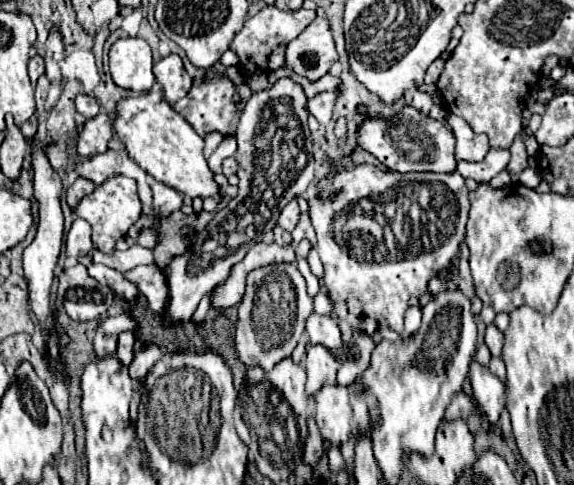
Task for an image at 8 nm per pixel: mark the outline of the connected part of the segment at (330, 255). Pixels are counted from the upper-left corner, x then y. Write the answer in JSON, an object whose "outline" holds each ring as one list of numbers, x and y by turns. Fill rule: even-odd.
{"outline":[[354,164,346,170,336,172,330,178,328,188,318,194,312,196,308,200,308,214,312,220,312,226,316,230,316,248,320,254,320,260,324,264,324,286,328,288,328,298,330,298,330,306,332,306,332,320,336,320,336,324,340,326,340,332,344,336,344,344,352,344,352,334,356,330,372,334,376,328,390,328,398,334,402,334,404,330,404,312,408,308,408,300,412,296,422,296,428,290,428,280,432,276,436,276,438,272,446,270,452,262,452,258,458,254,458,246,464,240,464,232,466,232,466,218,468,218,468,210,470,210,470,202,468,202,468,188,464,184,464,178,458,172,452,174,434,174,434,172,390,172,390,170,382,170,370,164]]}

